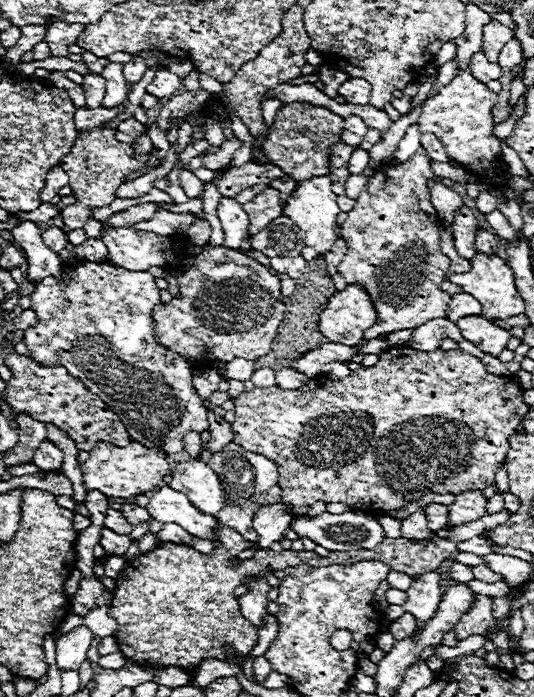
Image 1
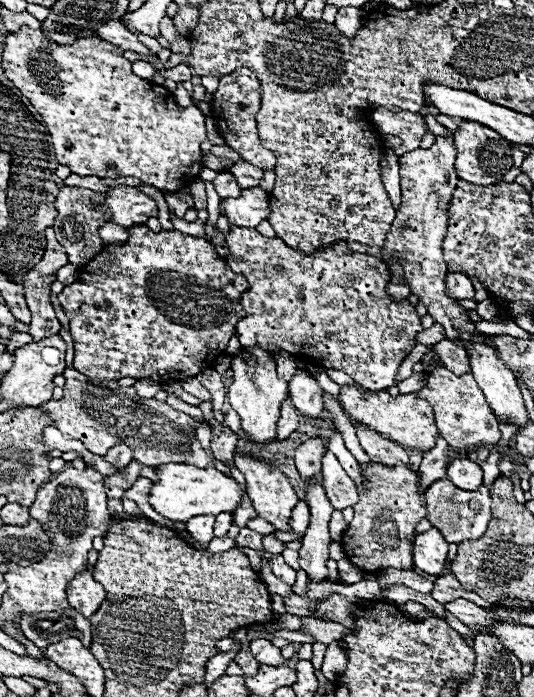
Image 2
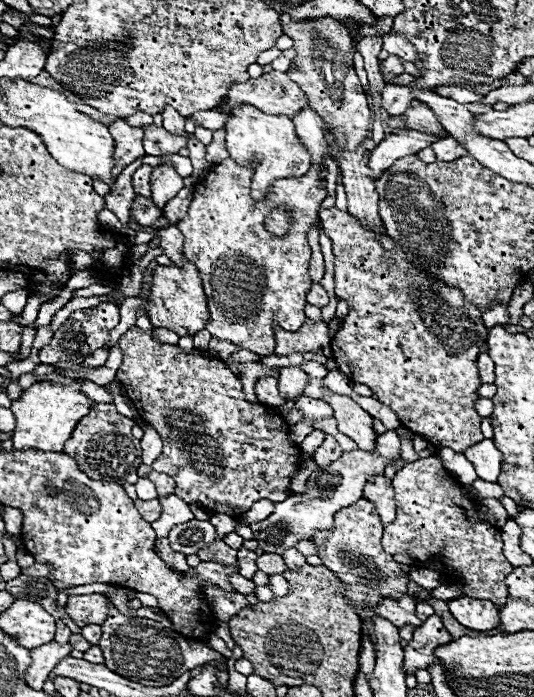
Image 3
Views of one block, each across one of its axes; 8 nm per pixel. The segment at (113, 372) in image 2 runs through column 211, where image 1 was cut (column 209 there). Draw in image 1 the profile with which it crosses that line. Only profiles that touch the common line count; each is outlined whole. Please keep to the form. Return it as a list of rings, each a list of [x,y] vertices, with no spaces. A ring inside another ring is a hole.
[[[206,244],[194,264],[176,278],[180,294],[170,304],[160,302],[152,310],[156,338],[162,346],[182,354],[194,366],[266,356],[286,312],[276,274],[240,250]]]

